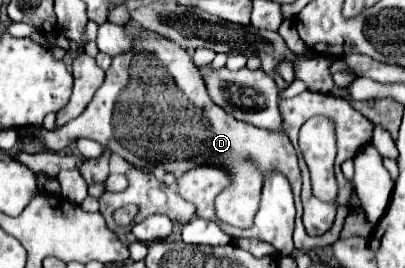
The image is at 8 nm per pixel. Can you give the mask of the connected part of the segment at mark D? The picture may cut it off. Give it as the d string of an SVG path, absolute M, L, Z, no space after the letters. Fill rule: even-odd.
M147 31L147 35L143 35L143 39L135 43L131 53L113 57L105 83L77 119L69 121L59 131L41 129L35 133L35 137L53 151L65 149L71 141L81 137L93 139L97 143L103 143L105 147L109 147L109 151L121 155L135 167L155 169L157 165L161 165L175 177L199 165L223 167L223 171L231 175L231 185L215 197L215 213L221 221L241 229L251 227L253 217L259 209L263 175L267 171L279 171L289 179L295 195L297 219L293 242L295 249L301 251L333 245L339 239L343 221L350 212L348 207L339 205L333 227L321 237L309 237L301 223L303 209L299 199L299 167L289 137L279 131L263 131L227 115L209 99L205 83L199 77L187 49L151 31ZM139 53L155 53L157 59L135 59Z

